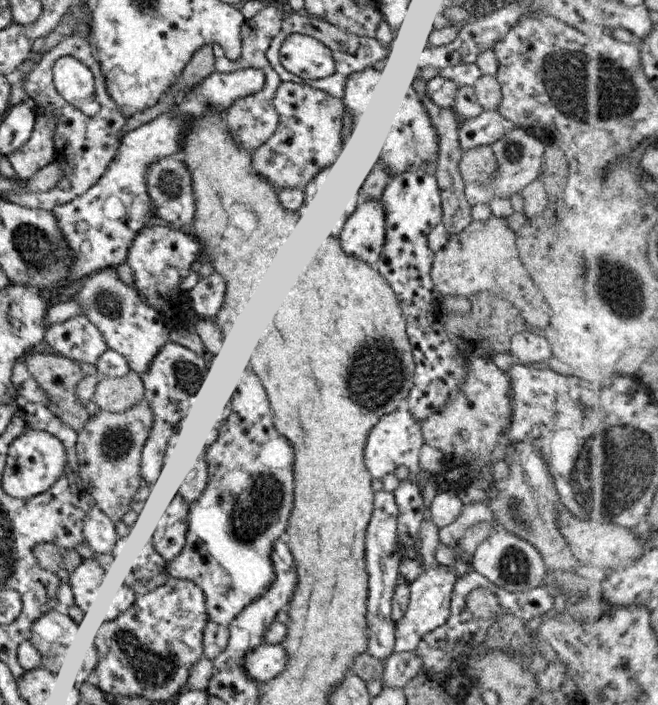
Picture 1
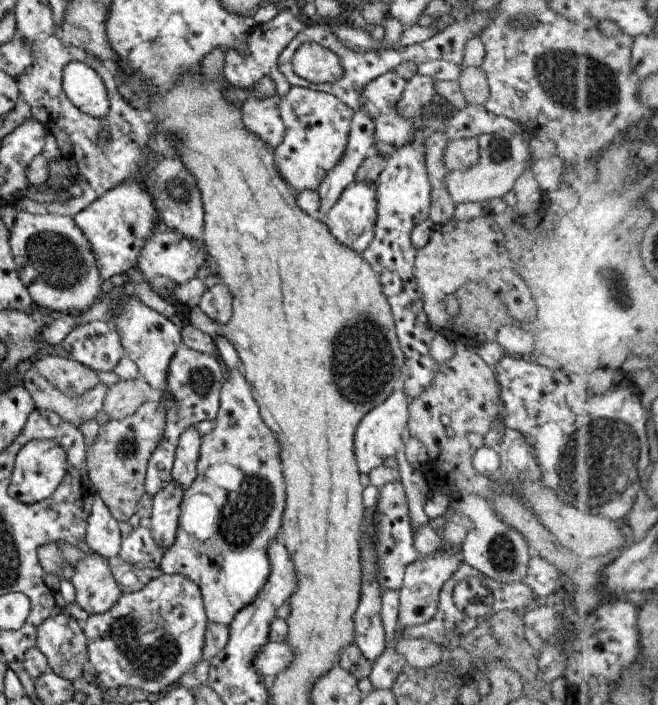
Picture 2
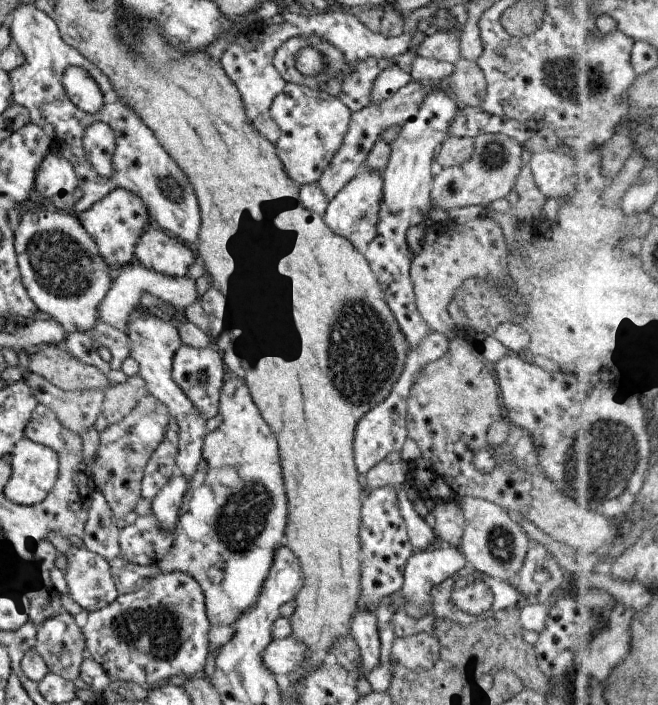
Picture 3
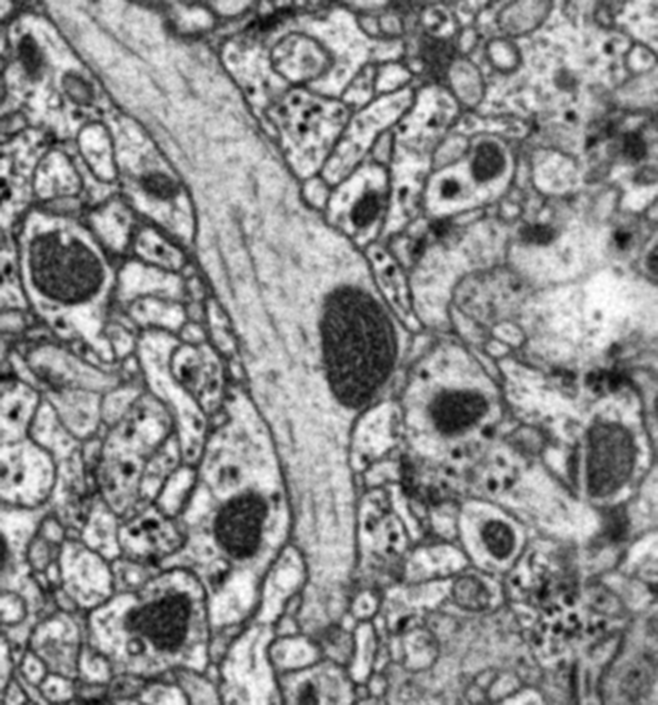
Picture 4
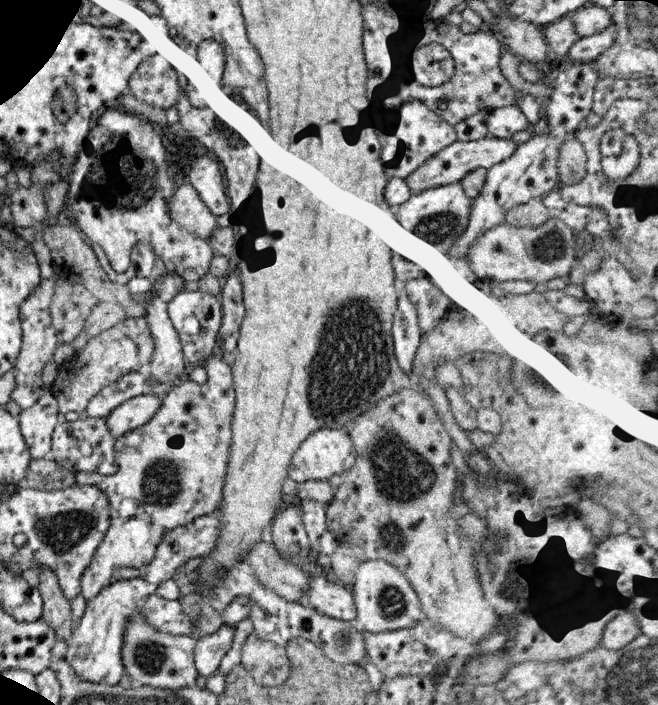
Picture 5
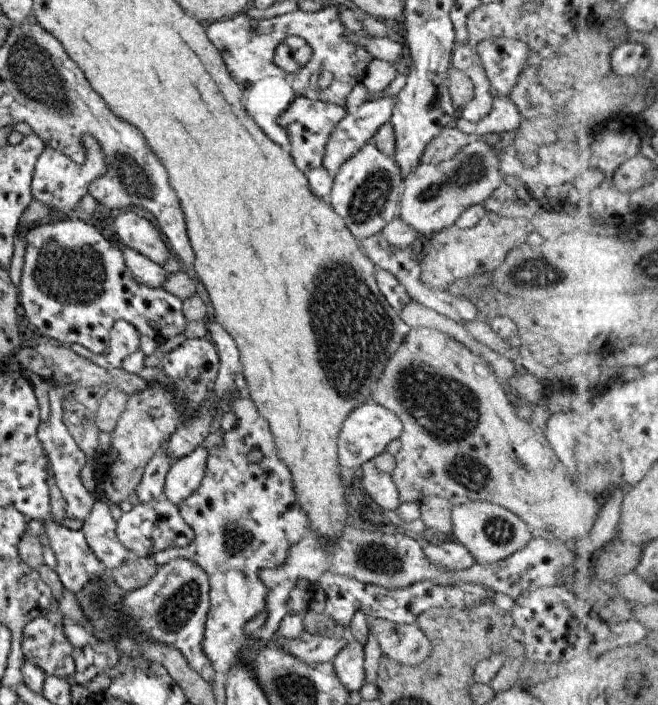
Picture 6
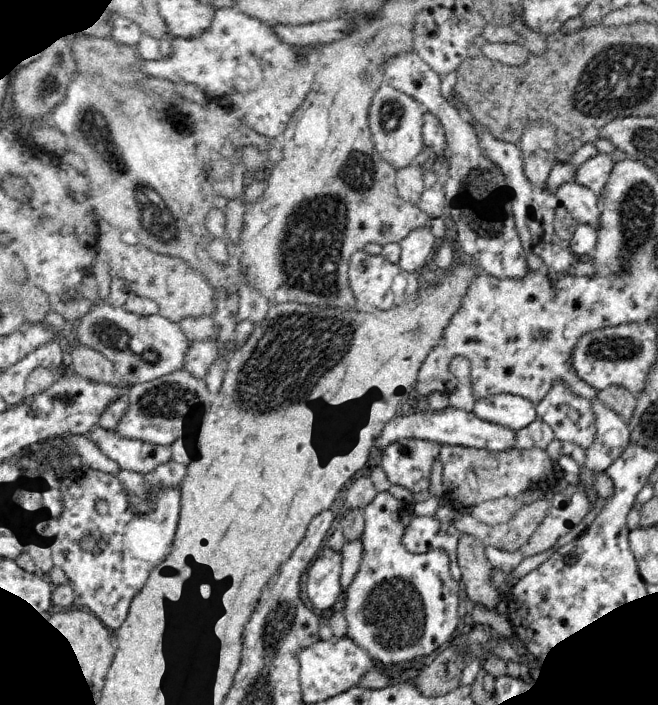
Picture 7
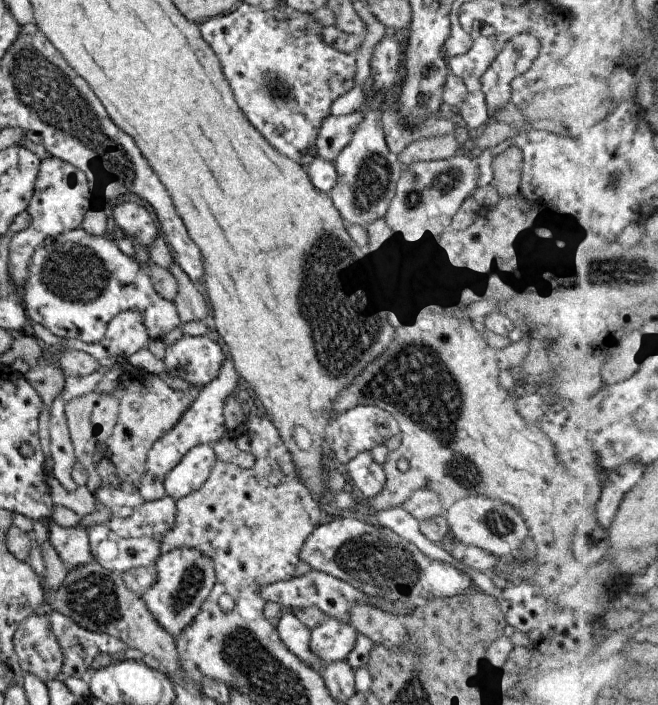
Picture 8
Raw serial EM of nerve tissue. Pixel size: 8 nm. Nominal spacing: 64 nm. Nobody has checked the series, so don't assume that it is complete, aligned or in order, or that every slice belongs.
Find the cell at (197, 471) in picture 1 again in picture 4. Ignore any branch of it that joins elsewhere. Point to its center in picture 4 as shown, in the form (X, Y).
(154, 347)

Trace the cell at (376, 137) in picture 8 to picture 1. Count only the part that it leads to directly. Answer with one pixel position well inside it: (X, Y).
(363, 236)

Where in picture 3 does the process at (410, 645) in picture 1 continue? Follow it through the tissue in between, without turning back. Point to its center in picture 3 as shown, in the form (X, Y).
(426, 568)

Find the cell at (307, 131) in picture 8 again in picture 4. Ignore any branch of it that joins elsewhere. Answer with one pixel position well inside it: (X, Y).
(246, 57)

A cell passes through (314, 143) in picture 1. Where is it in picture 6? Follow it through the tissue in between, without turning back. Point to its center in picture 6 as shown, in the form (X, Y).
(309, 123)

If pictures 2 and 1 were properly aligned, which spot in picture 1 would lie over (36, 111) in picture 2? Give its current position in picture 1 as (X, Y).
(25, 105)

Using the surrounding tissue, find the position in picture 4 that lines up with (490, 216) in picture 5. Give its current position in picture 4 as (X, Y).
(413, 166)

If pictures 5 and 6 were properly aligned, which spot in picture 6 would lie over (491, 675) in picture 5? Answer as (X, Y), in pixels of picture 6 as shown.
(618, 562)

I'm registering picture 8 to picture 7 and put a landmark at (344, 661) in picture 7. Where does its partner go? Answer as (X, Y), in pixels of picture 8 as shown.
(58, 205)

